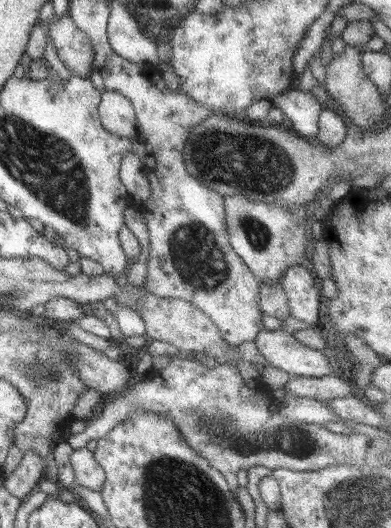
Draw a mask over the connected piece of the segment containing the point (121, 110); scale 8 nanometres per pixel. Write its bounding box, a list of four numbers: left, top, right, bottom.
[98,89,137,138]

